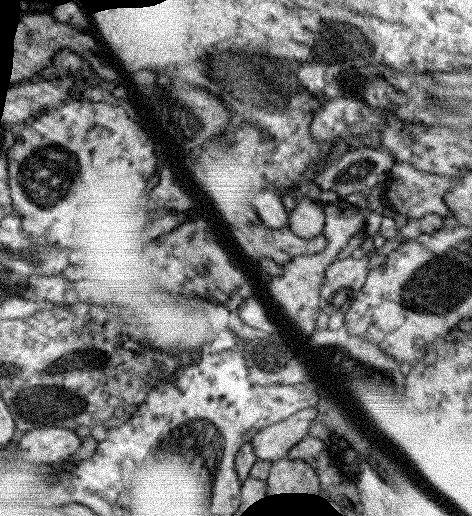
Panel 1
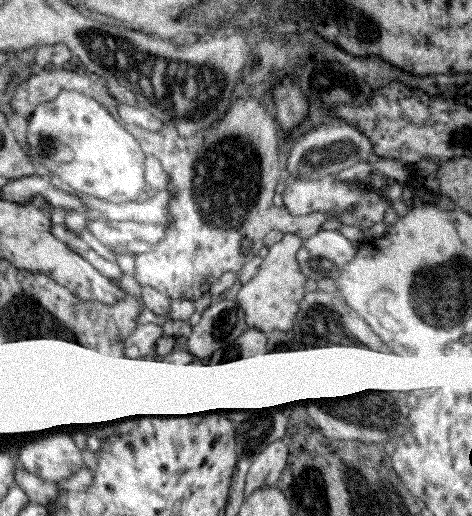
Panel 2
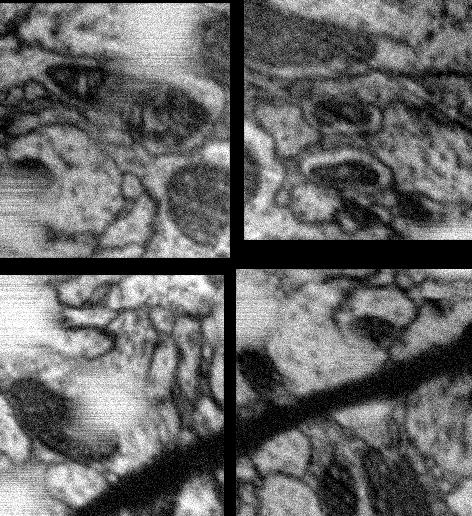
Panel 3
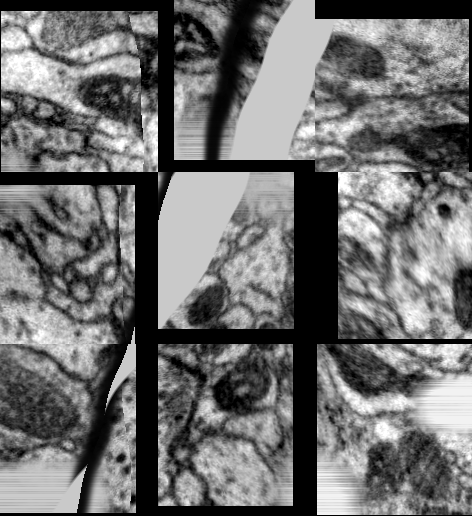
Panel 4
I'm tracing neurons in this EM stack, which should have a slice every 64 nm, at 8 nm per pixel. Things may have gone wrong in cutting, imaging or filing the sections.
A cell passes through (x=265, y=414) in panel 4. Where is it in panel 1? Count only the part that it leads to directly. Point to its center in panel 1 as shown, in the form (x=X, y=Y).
(x=273, y=442)

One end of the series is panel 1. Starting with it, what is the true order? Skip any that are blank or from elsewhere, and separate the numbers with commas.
1, 3, 2, 4

